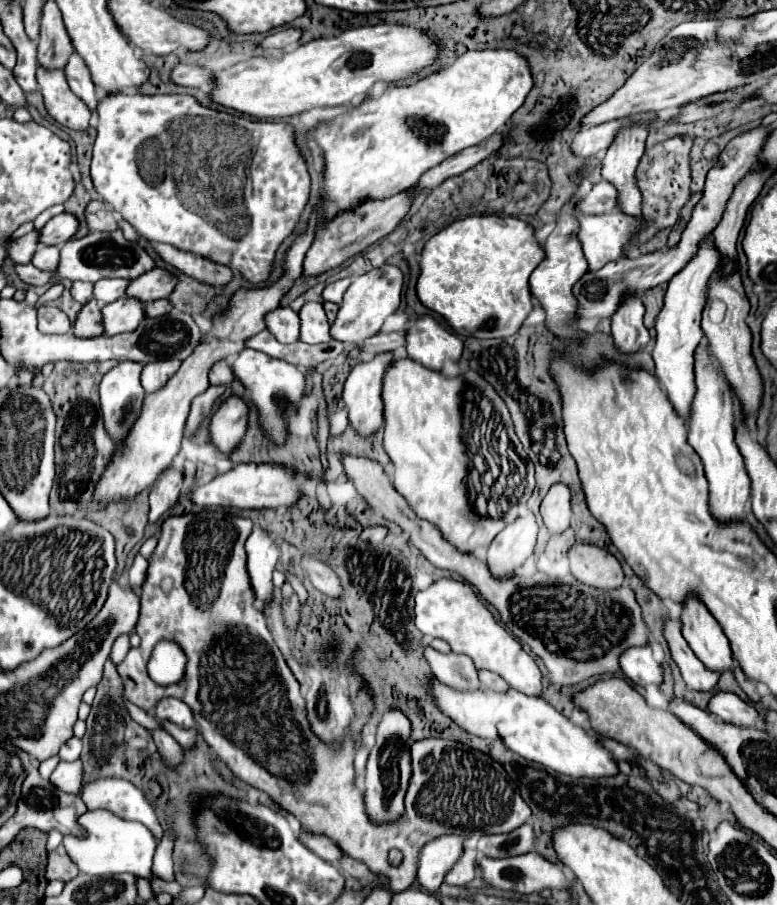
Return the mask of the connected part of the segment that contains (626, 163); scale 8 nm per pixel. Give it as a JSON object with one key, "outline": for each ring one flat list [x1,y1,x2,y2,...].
{"outline":[[637,126,637,130,621,130,609,146,601,168,601,178,611,182,617,190,617,208,631,218,643,216,641,190,637,186,635,170,645,152,645,138,645,126]]}

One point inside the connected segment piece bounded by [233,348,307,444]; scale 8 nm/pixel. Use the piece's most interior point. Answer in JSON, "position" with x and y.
{"position":[275,386]}

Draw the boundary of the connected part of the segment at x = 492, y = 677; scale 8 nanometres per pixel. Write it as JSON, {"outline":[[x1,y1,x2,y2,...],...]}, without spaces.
{"outline":[[479,670,479,680,481,680,481,686,491,688,491,690,497,690,497,692,509,688,509,684,499,674,489,672,489,670]]}

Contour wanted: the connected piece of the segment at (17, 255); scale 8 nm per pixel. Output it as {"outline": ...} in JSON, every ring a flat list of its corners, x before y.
{"outline":[[33,230,29,234,25,234,23,238,11,242,9,246,9,256,15,264,29,264,33,260,35,250,39,248,39,230]]}

